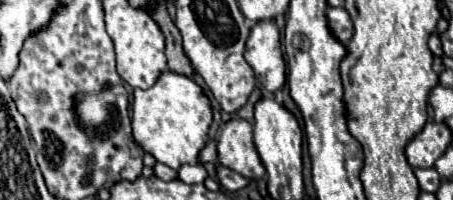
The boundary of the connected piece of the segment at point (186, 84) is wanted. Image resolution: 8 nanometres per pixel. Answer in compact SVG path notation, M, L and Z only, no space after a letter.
M163 72L155 86L133 92L133 138L157 162L171 168L183 164L197 164L199 152L207 144L207 130L211 124L211 104L199 84L183 74Z

